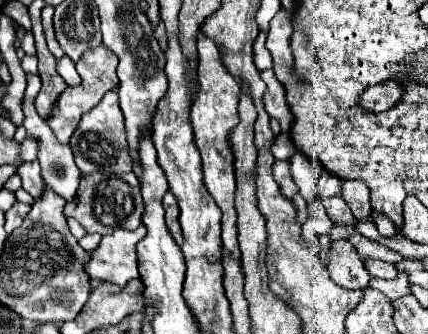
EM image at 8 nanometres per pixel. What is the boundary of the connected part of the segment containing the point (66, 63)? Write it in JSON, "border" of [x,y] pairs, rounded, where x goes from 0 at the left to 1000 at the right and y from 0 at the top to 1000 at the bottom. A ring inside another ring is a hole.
{"border":[[[143,171],[133,183],[133,213],[143,219],[143,231],[152,237],[152,249],[159,257],[182,257],[189,249],[189,234],[175,204],[175,189],[161,171]]]}

